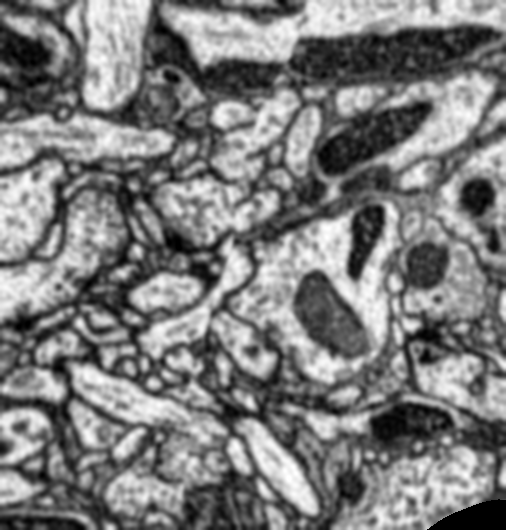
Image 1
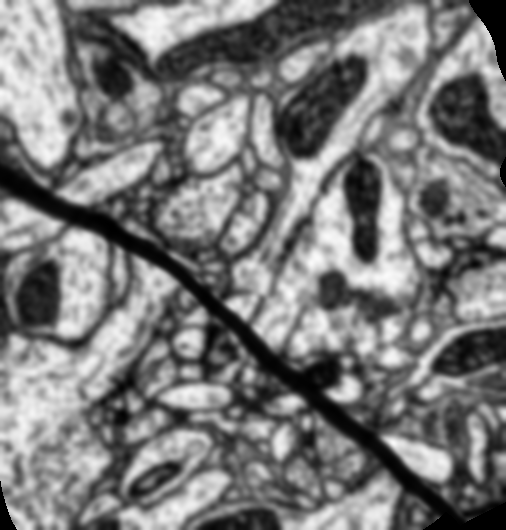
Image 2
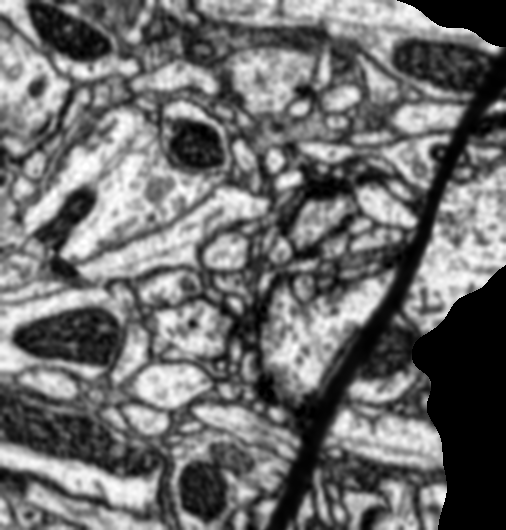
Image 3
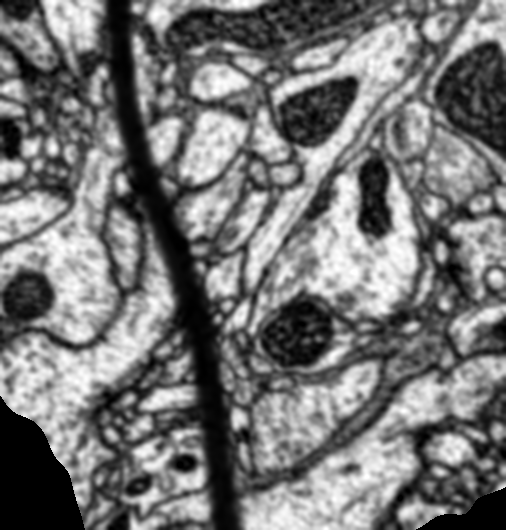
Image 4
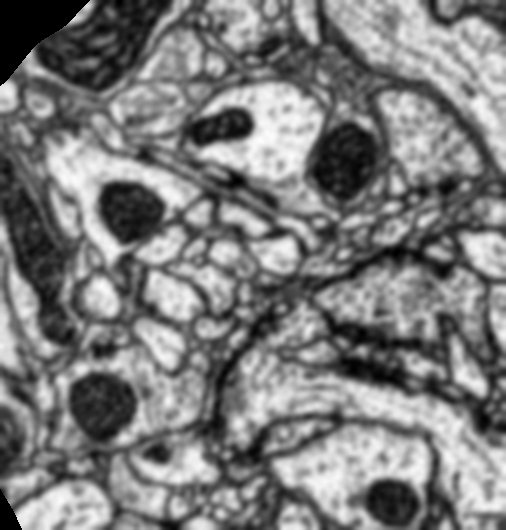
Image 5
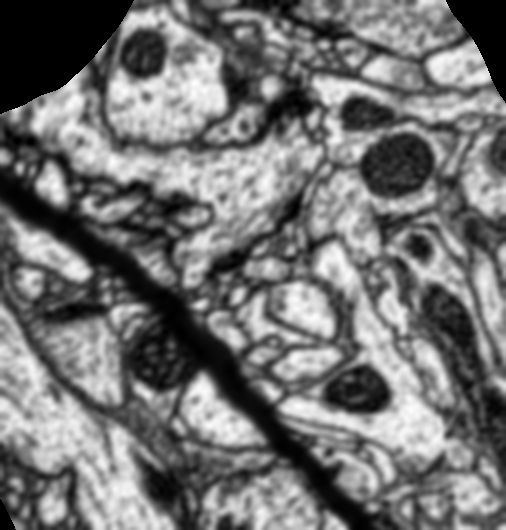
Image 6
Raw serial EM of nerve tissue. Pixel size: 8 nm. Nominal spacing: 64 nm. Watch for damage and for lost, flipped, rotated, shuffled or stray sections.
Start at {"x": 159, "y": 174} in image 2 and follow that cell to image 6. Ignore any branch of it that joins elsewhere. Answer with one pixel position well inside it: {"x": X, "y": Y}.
{"x": 269, "y": 270}

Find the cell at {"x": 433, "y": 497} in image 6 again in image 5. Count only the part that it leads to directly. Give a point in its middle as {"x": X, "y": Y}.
{"x": 40, "y": 105}

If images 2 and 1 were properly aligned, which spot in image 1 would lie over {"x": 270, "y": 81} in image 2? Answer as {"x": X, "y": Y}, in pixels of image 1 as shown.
{"x": 325, "y": 100}

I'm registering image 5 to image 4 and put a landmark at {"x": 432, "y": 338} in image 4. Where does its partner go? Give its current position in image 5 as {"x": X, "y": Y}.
{"x": 331, "y": 60}

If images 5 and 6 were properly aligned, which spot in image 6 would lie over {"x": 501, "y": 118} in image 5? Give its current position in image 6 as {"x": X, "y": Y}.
{"x": 12, "y": 368}

